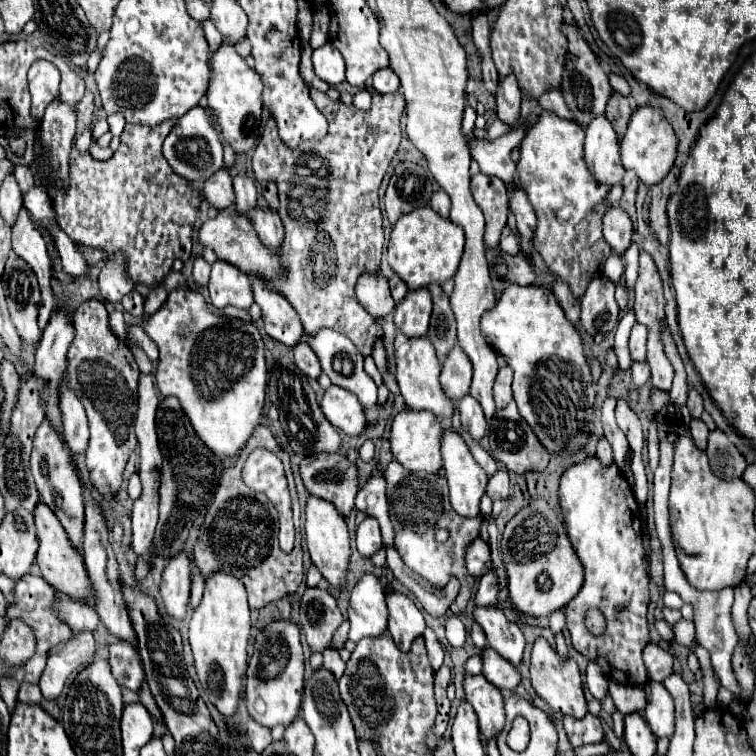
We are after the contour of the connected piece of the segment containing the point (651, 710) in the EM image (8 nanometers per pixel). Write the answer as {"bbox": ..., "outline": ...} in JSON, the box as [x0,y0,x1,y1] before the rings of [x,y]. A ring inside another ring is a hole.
{"bbox":[644,681,674,737],"outline":[[[648,681],[646,683],[646,697],[648,697],[648,703],[644,709],[646,723],[650,725],[650,729],[656,737],[670,737],[674,733],[674,701],[672,701],[672,695],[666,691],[666,687],[662,683]]]}

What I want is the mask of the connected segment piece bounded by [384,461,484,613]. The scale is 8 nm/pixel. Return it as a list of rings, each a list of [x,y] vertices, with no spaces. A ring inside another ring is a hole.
[[[390,461],[384,477],[388,481],[388,495],[390,495],[390,519],[394,525],[394,541],[396,549],[406,563],[408,569],[422,575],[430,585],[442,589],[446,587],[450,575],[460,579],[460,593],[452,603],[454,613],[462,613],[472,597],[474,577],[466,571],[466,549],[474,539],[480,537],[480,529],[484,525],[484,515],[478,513],[476,517],[462,517],[458,515],[448,501],[448,483],[446,477],[440,473],[426,473],[426,471],[406,471],[400,467],[398,461]],[[438,529],[450,529],[450,539],[446,543],[436,541]]]

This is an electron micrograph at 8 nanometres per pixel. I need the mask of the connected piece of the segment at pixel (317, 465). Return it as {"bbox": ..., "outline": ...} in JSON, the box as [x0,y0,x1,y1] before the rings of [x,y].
{"bbox":[300,455,358,517],"outline":[[[308,455],[300,463],[300,475],[310,495],[318,495],[336,505],[348,517],[358,491],[358,471],[346,455]]]}

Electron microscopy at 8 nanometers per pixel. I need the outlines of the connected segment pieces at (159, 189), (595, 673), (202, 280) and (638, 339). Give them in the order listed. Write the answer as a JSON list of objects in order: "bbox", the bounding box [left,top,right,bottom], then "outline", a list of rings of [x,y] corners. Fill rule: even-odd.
[{"bbox":[52,123,200,287],"outline":[[[162,123],[160,127],[142,127],[142,125],[126,125],[122,135],[120,135],[120,147],[118,151],[108,159],[108,161],[96,161],[92,157],[82,157],[78,153],[76,147],[72,147],[72,155],[70,155],[70,191],[66,195],[54,195],[52,203],[54,203],[54,209],[56,209],[56,215],[58,215],[58,225],[64,233],[68,233],[68,237],[77,244],[81,244],[86,247],[92,247],[96,249],[102,249],[106,256],[114,255],[114,253],[122,253],[126,257],[126,273],[128,277],[132,279],[134,285],[138,283],[144,283],[148,287],[158,287],[164,283],[166,275],[170,273],[170,267],[176,259],[180,261],[188,261],[192,257],[192,223],[194,223],[194,217],[196,217],[196,209],[200,205],[200,193],[194,191],[182,177],[178,177],[170,165],[166,163],[164,155],[162,155],[162,143],[166,139],[166,135],[170,133],[170,129],[174,127],[174,123]]]},{"bbox":[586,663,608,701],"outline":[[[588,663],[586,669],[586,685],[590,689],[590,693],[600,701],[608,695],[608,677],[602,673],[602,669],[596,663]]]},{"bbox":[194,257,210,289],"outline":[[[198,257],[194,261],[194,281],[196,281],[196,285],[200,289],[204,289],[208,285],[208,281],[210,281],[210,265],[202,257]]]},{"bbox":[630,323,646,361],"outline":[[[636,323],[630,333],[630,357],[632,361],[644,361],[646,359],[646,327],[642,323]]]}]

